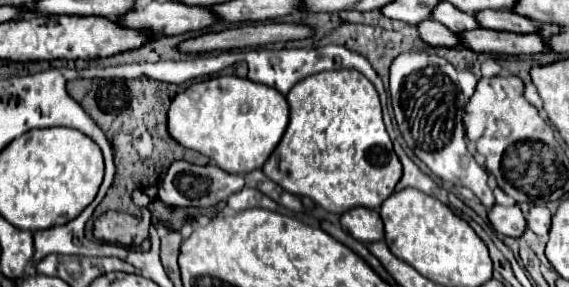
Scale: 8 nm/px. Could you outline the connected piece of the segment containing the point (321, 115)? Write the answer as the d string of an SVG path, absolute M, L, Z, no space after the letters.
M357 70L319 72L293 86L287 94L287 102L291 106L291 122L263 166L265 176L291 194L309 196L315 204L333 214L343 214L357 206L379 208L401 180L401 162L385 130L375 86Z

